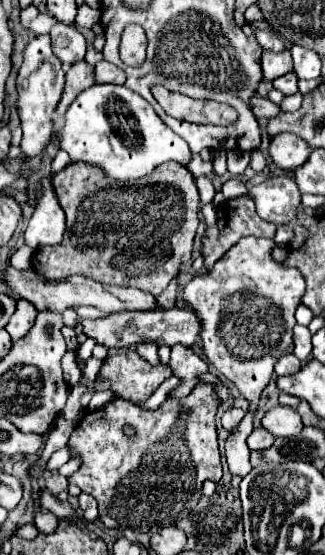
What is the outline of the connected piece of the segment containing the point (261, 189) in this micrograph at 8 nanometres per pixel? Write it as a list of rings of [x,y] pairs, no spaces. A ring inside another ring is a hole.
[[[290,175],[270,177],[268,181],[252,187],[248,195],[254,199],[258,215],[268,223],[288,225],[296,219],[300,191]]]

